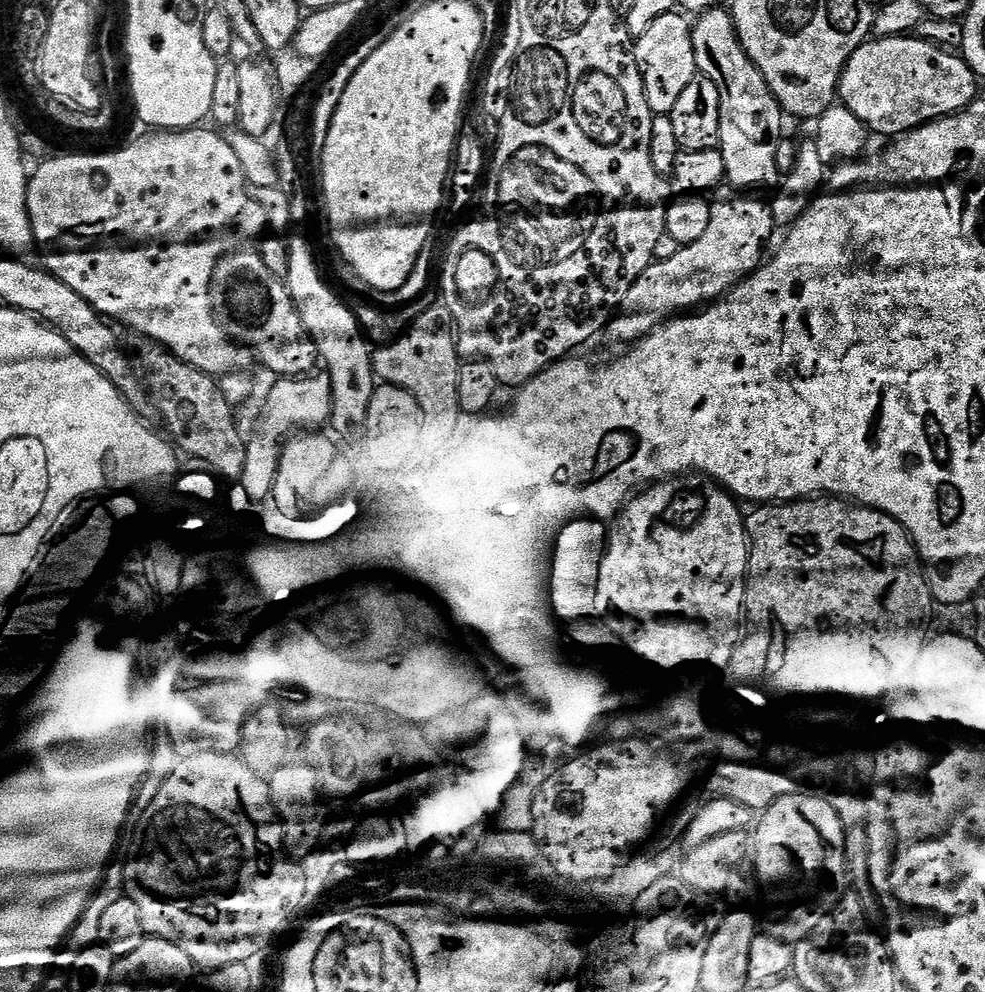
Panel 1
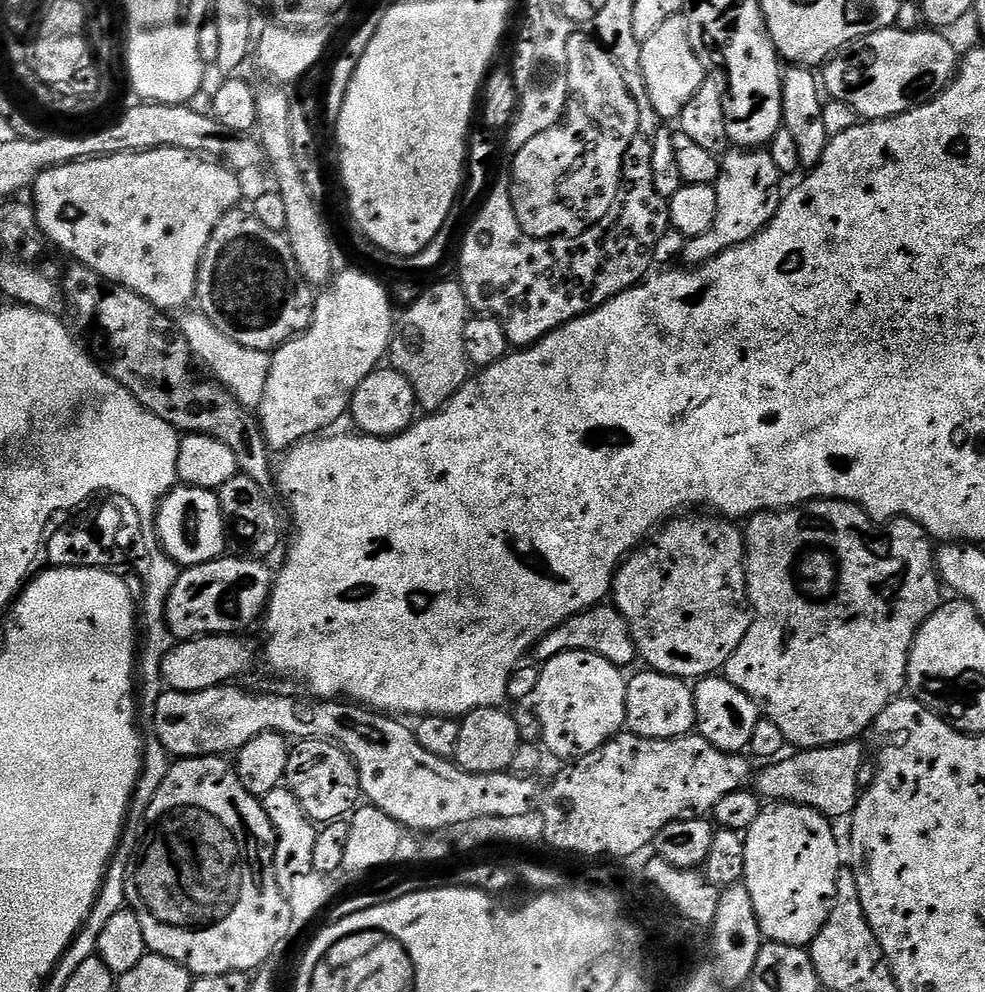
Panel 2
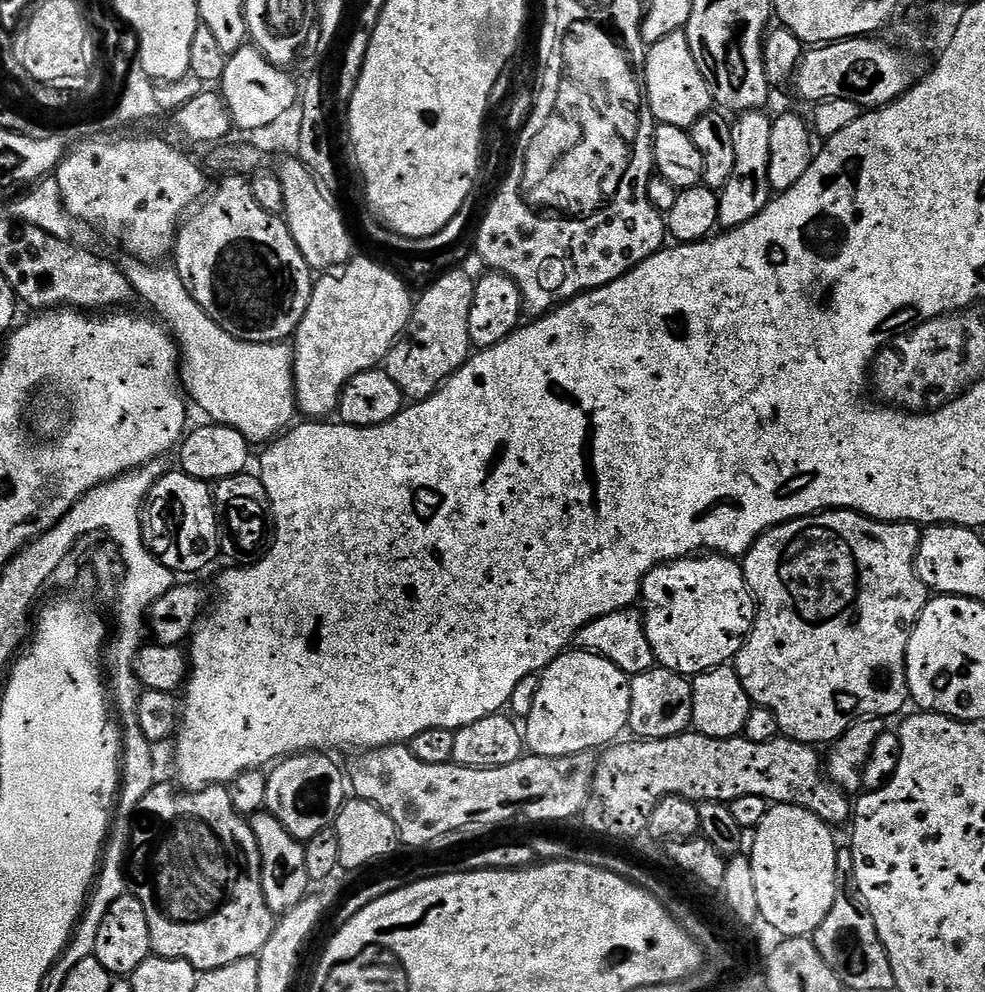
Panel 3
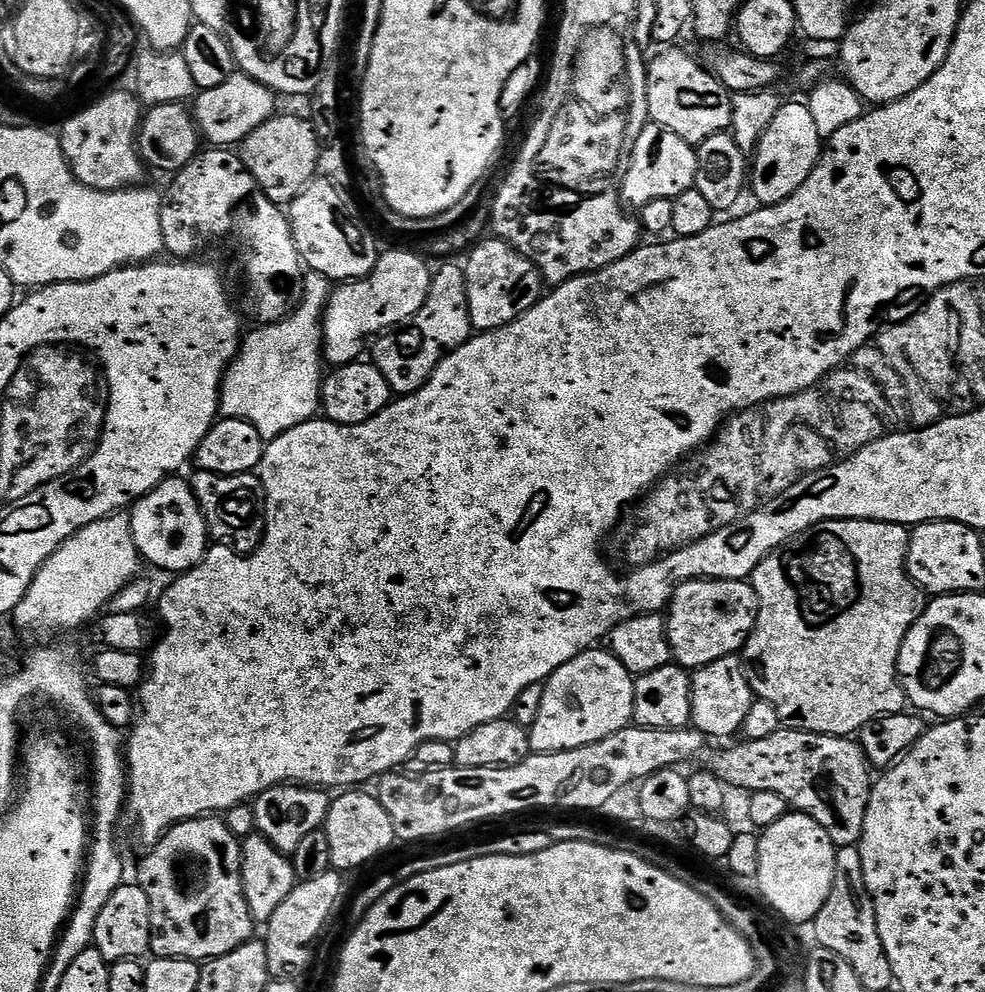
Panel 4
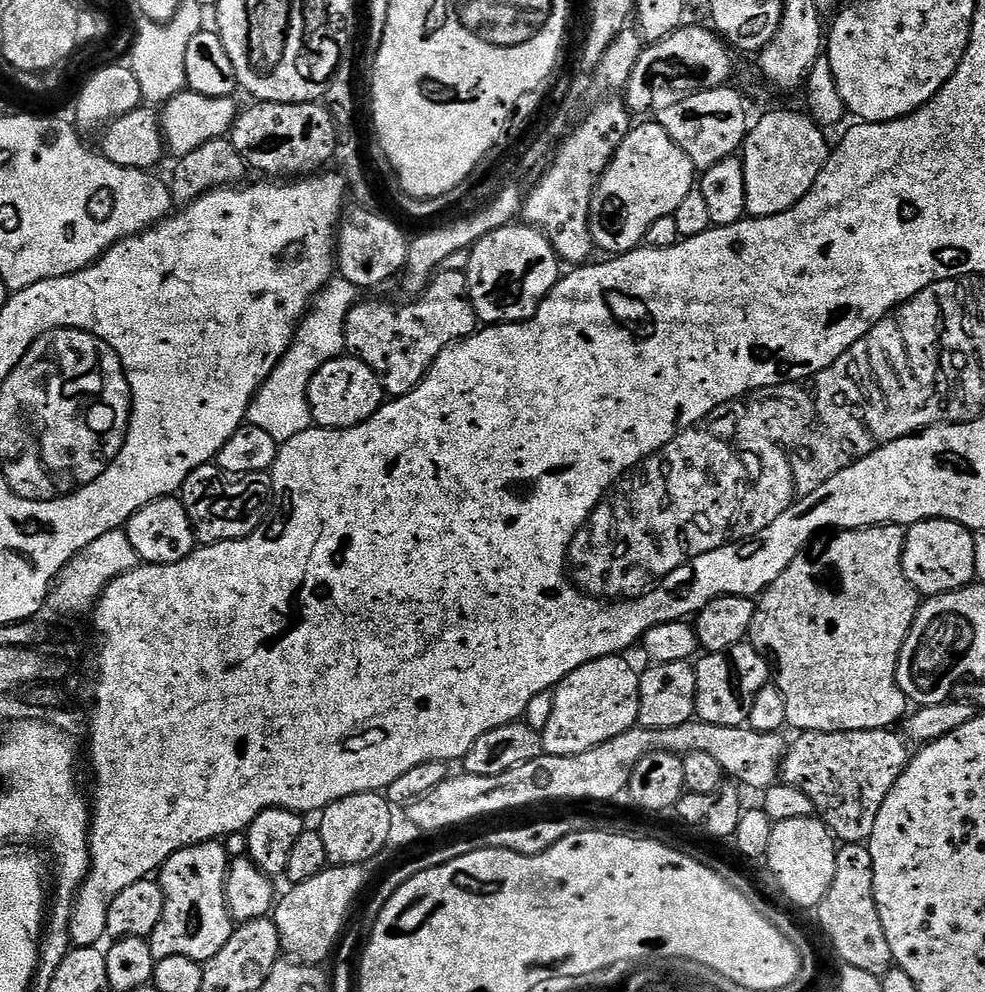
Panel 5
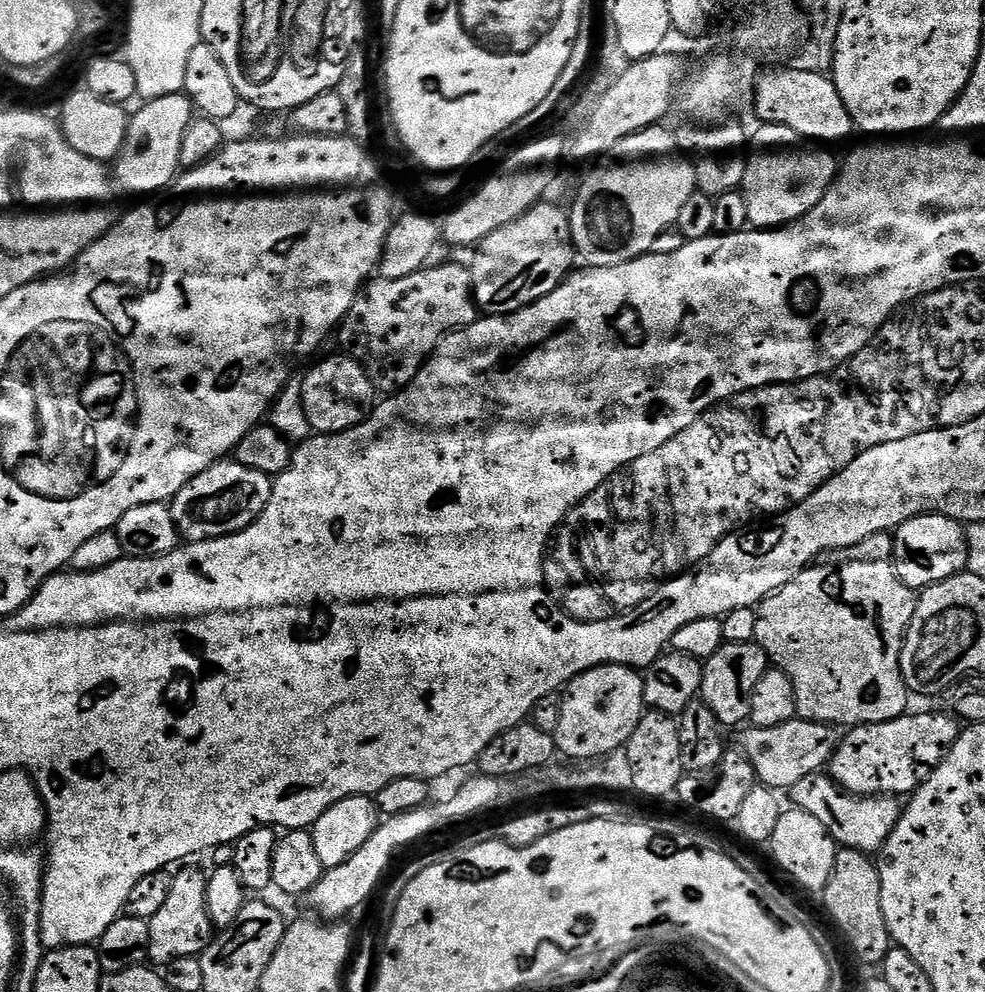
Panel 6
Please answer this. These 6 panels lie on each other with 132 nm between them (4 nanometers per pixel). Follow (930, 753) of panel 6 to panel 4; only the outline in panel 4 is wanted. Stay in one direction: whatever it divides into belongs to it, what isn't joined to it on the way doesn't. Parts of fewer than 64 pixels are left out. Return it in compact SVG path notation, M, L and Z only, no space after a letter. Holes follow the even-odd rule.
M781 727L780 731L770 734L770 738L739 743L713 758L710 768L719 780L725 784L744 787L752 793L771 790L773 794L778 794L778 798L787 802L789 809L805 812L810 818L814 818L814 822L818 822L818 826L822 826L822 830L830 834L837 848L844 848L848 844L859 845L874 783L874 769L868 763L868 755L855 739Z

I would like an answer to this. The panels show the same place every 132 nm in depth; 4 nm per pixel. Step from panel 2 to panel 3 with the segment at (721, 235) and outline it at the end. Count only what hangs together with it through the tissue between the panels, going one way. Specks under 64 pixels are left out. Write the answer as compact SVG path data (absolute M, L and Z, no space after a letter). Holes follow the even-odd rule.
M764 110L742 112L732 120L734 174L728 185L719 193L718 214L721 229L737 228L750 222L750 218L762 214L768 201L773 199L774 193L770 186L770 130L773 117L767 116L766 113Z

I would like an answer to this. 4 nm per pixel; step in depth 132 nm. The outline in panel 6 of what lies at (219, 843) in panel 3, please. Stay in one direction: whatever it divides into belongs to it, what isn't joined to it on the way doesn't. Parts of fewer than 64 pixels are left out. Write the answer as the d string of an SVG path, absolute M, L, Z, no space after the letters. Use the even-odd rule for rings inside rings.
M184 866L172 877L170 898L166 898L166 906L158 910L148 921L150 926L150 946L148 960L156 966L167 966L179 956L199 956L208 949L214 939L212 919L206 906L206 888L208 876L200 873L196 868Z

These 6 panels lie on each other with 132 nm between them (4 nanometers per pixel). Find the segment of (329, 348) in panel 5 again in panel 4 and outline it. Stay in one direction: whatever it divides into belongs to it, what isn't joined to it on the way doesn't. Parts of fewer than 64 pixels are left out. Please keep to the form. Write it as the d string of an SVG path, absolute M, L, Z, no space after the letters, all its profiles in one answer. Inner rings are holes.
M309 271L304 277L304 297L291 316L277 324L253 327L253 332L243 337L240 351L224 373L224 382L220 386L220 411L227 419L250 422L250 426L254 426L261 438L267 442L286 434L286 430L294 430L294 426L305 424L321 411L323 318L333 291L333 285L327 278Z

